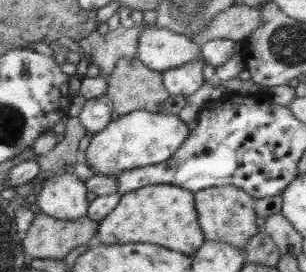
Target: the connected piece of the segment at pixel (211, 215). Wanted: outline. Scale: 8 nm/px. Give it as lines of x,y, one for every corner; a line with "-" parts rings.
235,185
207,187
194,192
198,222
205,239
223,241
245,253
248,240
258,234
261,222
256,217
255,199

